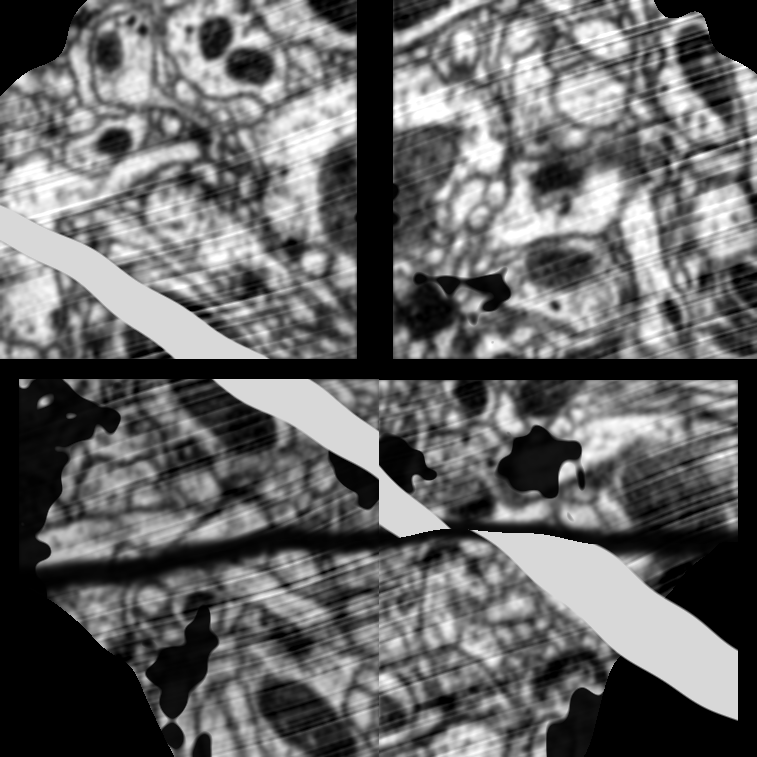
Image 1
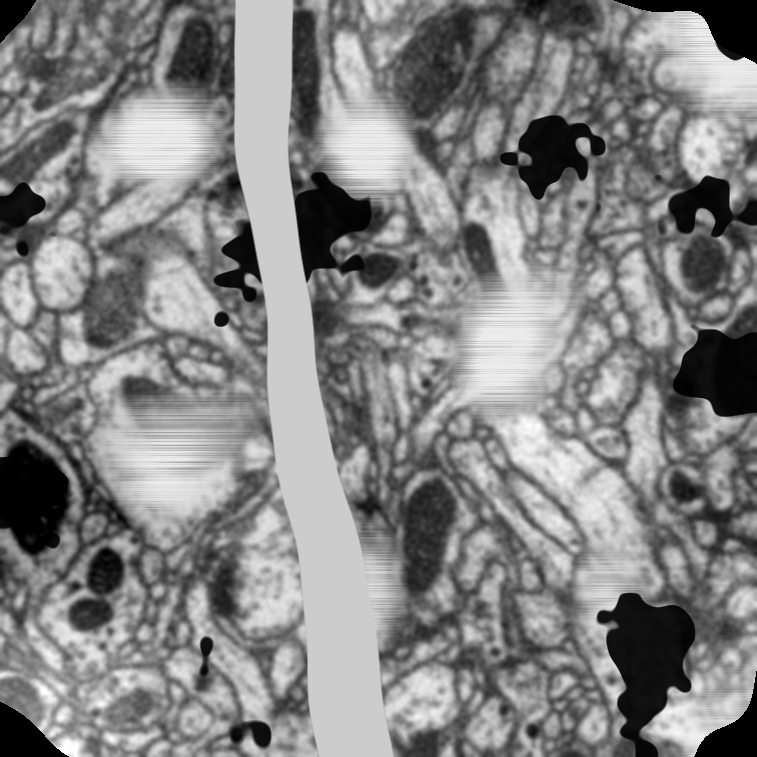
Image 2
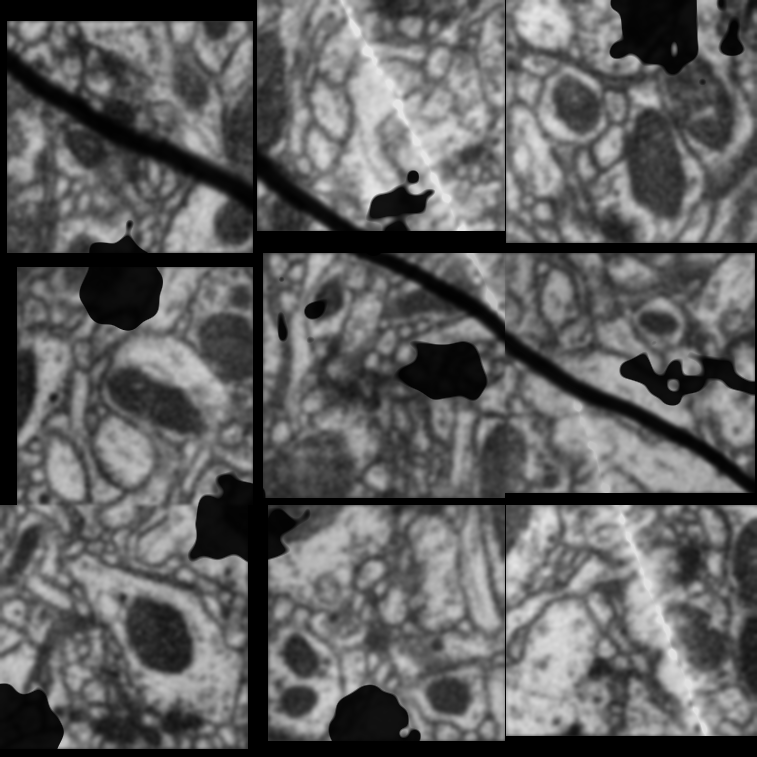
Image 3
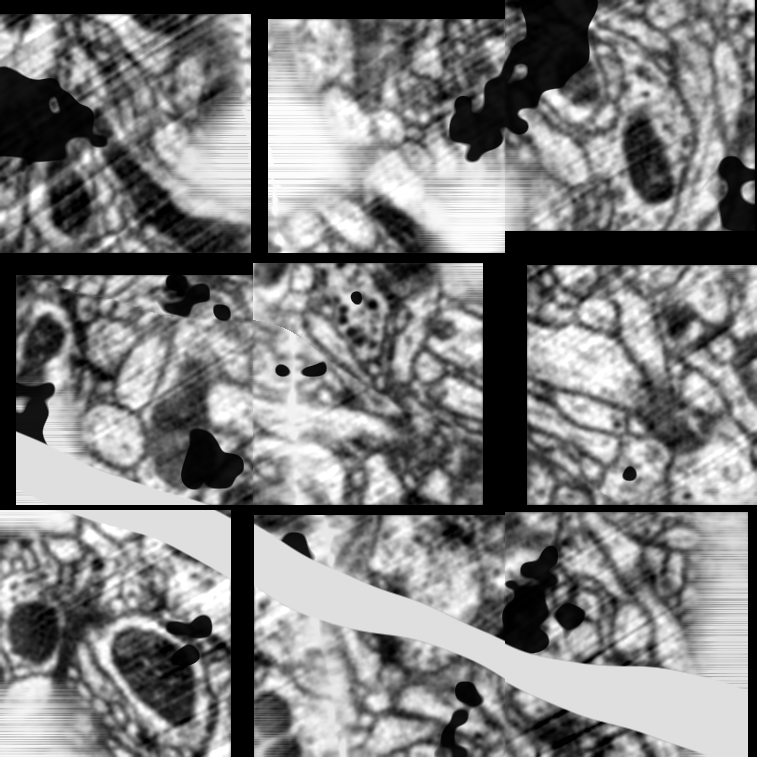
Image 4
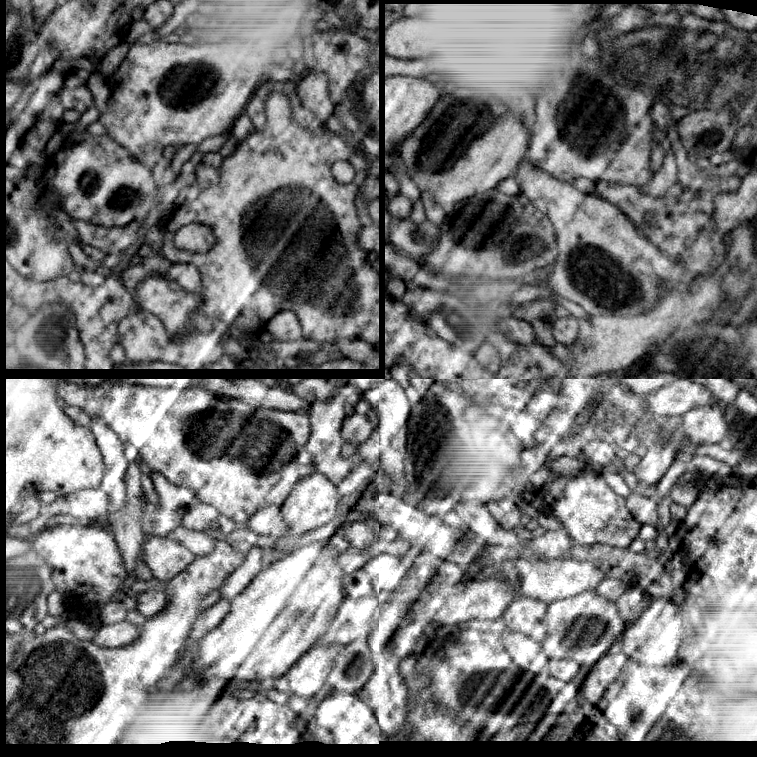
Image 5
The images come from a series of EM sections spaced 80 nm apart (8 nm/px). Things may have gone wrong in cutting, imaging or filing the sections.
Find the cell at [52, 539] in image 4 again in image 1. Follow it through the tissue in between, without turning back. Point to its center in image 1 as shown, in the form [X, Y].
[521, 32]

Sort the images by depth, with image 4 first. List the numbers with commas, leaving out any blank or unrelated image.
4, 2, 1, 3, 5

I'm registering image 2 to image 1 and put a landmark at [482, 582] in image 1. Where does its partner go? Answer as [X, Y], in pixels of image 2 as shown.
[560, 189]

